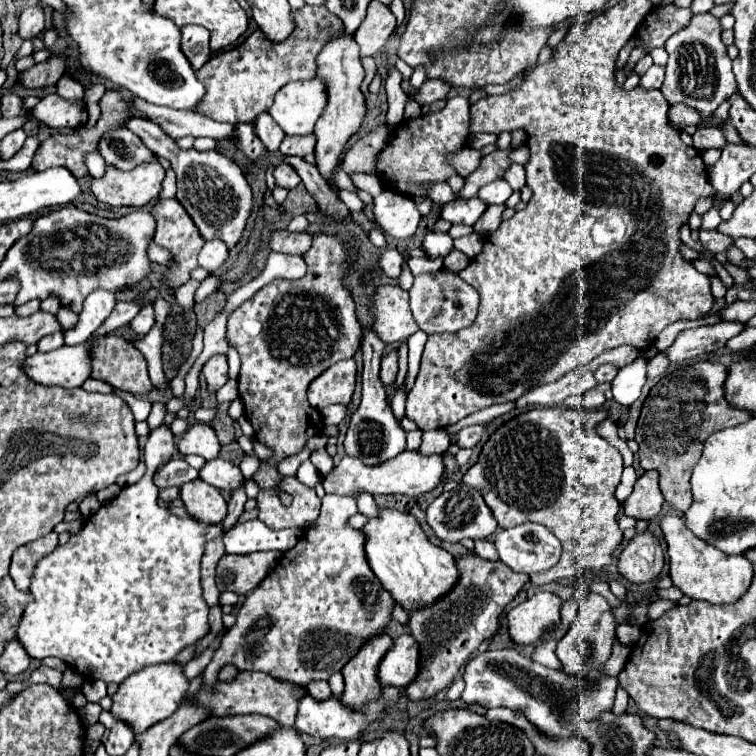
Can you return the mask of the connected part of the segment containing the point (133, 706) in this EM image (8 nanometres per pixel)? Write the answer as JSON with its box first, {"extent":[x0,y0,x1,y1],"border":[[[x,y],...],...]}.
{"extent":[111,663,189,735],"border":[[[159,663],[159,665],[145,667],[139,673],[133,673],[131,677],[127,677],[119,685],[117,693],[111,697],[113,699],[111,713],[123,723],[127,723],[135,731],[135,735],[139,735],[147,731],[153,723],[159,723],[167,719],[173,711],[177,711],[177,707],[185,699],[187,687],[189,687],[189,681],[183,675],[183,667],[175,663]]]}

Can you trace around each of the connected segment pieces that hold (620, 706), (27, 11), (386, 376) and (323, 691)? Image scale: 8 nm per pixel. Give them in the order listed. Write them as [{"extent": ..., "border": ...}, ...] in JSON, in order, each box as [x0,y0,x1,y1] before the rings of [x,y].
[{"extent":[613,689,629,715],"border":[[[617,689],[617,697],[615,697],[615,705],[613,705],[613,713],[615,715],[623,715],[625,713],[625,709],[627,709],[627,701],[629,701],[629,697],[627,697],[627,693],[625,693],[625,689]]]},{"extent":[19,5,45,39],"border":[[[41,5],[23,7],[23,13],[19,15],[19,37],[21,39],[33,39],[37,37],[45,27],[45,11]]]},{"extent":[379,351,397,387],"border":[[[391,351],[387,357],[383,357],[379,377],[385,387],[395,381],[395,377],[397,377],[397,351]]]},{"extent":[307,681,333,701],"border":[[[315,681],[315,683],[309,683],[309,685],[307,685],[307,691],[309,691],[315,699],[319,699],[319,701],[327,699],[329,695],[333,695],[327,681]]]}]

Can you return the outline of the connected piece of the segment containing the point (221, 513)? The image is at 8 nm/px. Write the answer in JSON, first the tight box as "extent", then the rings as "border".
{"extent":[181,479,227,525],"border":[[[201,479],[185,483],[181,487],[181,499],[187,513],[193,519],[203,521],[205,525],[221,525],[227,517],[227,501],[219,493],[219,489]]]}

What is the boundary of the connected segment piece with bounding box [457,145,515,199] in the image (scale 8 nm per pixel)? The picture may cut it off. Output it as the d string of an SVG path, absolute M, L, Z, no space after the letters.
M511 145L509 149L505 151L495 151L487 157L483 157L483 163L477 171L473 171L467 179L465 179L465 185L463 189L457 193L457 199L471 199L471 197L477 197L479 189L495 179L503 179L503 173L511 167L511 159L509 159L509 153L513 151L515 147Z

